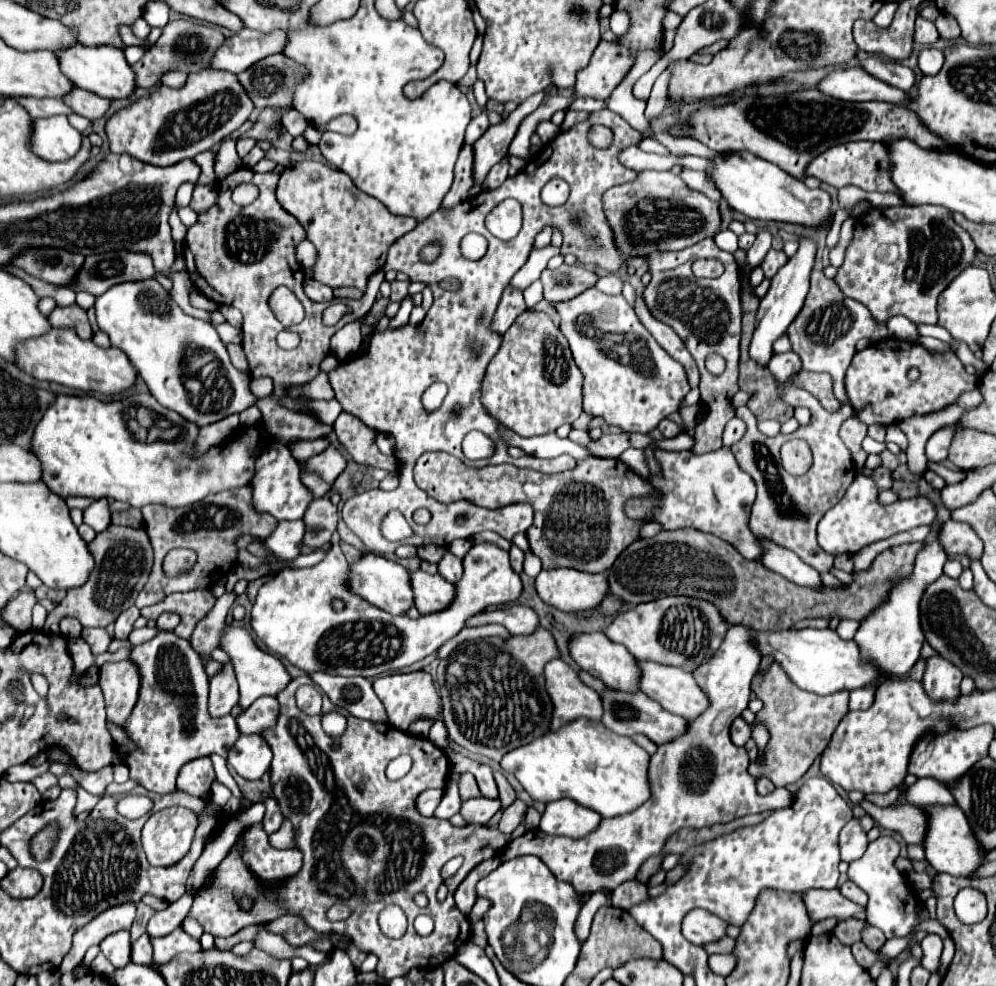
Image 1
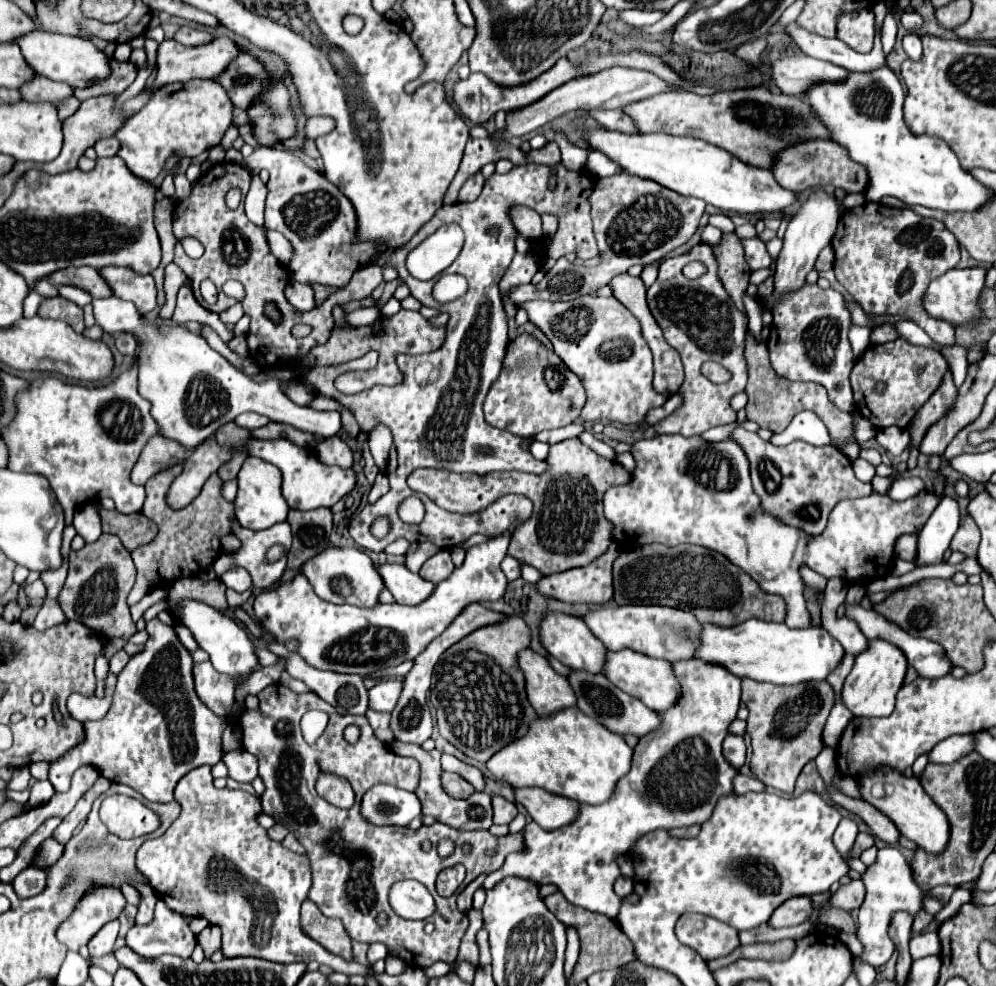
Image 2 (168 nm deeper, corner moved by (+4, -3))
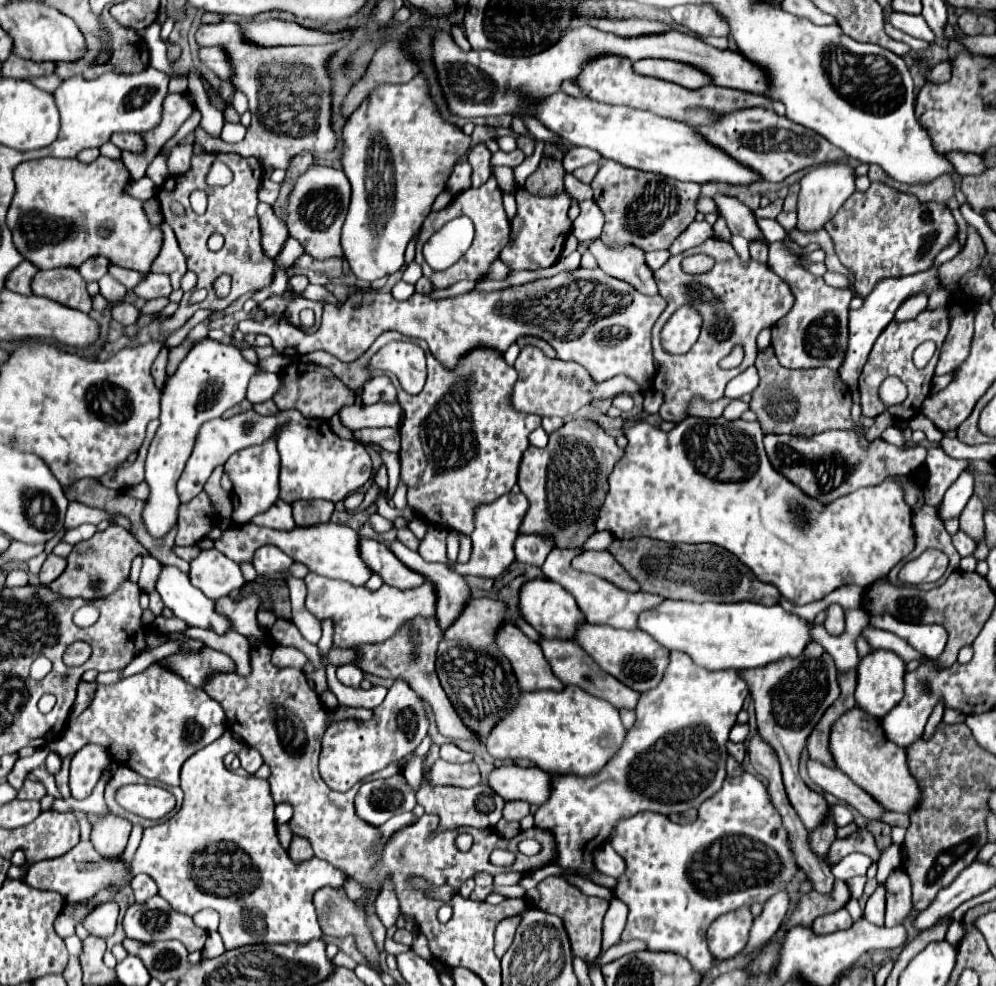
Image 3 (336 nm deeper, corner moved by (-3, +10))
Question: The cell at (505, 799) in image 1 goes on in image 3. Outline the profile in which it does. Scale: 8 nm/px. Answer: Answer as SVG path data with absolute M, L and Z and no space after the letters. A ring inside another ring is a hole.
M509 802L503 808L503 818L507 822L519 822L529 814L529 804L527 802Z

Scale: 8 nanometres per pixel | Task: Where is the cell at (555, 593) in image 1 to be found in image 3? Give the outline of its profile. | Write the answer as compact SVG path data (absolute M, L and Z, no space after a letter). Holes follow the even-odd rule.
M607 550L583 552L581 556L575 558L573 566L577 570L597 574L597 576L609 580L611 584L623 588L623 590L629 590L629 592L639 592L641 590L639 584L631 578L631 574L611 554L607 554Z

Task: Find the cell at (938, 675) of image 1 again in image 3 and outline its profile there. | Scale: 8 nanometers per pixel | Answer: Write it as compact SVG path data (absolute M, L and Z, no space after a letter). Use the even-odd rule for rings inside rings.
M889 614L883 616L871 616L869 618L871 626L879 628L879 630L887 630L897 634L899 638L907 640L917 652L921 652L927 658L937 658L945 644L947 644L947 630L939 624L907 624L907 622L899 622Z

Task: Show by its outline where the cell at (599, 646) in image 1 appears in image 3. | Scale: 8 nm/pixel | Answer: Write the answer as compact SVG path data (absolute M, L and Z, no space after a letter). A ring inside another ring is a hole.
M543 578L527 580L521 586L519 610L521 610L521 616L525 618L525 622L529 622L545 638L567 638L567 640L571 640L577 624L581 624L585 620L583 614L579 614L575 598L571 598L571 594L567 594L567 590L563 590L553 580L543 580Z

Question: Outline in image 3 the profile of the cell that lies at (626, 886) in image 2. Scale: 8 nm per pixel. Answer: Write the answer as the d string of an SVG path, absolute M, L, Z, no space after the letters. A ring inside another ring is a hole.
M603 844L603 846L599 846L595 850L593 864L595 864L595 868L599 872L603 872L607 876L613 876L613 878L617 878L619 874L623 874L623 868L625 868L623 858L619 858L619 854L609 844Z

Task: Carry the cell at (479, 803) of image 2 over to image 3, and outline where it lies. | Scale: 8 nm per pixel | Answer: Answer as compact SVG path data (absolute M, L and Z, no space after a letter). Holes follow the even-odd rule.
M423 784L421 790L417 792L417 802L425 808L425 814L439 816L441 830L455 830L459 826L493 828L501 820L501 810L505 806L503 798L499 798L487 784L477 784L473 788L449 788L449 786L431 788Z

